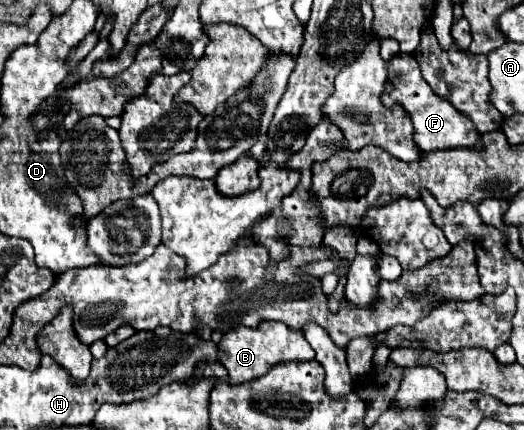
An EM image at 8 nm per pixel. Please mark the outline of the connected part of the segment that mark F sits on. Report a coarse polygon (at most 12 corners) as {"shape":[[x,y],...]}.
{"shape":[[412,54],[388,62],[382,102],[400,104],[422,152],[480,146]]}

